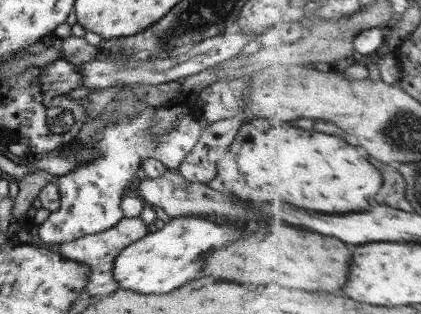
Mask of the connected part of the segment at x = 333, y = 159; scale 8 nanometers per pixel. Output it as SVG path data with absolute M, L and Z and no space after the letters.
M253 119L243 122L227 151L217 161L215 178L221 190L241 200L285 200L305 210L347 214L365 212L383 186L381 172L343 138L303 130L289 122Z

